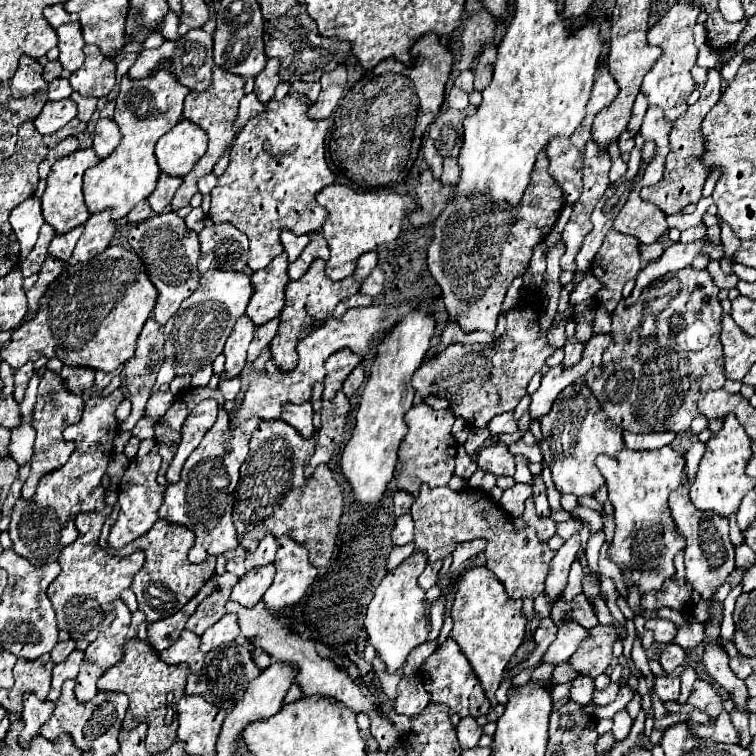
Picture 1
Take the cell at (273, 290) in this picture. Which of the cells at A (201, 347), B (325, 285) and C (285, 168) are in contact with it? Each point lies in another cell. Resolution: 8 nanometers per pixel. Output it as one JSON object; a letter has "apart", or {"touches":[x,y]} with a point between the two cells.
{"A":{"touches":[251,295]},"B":{"touches":[283,298]},"C":{"touches":[269,263]}}

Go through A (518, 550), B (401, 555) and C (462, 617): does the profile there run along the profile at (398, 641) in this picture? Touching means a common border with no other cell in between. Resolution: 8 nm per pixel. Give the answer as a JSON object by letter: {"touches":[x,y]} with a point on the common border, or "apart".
{"A":{"touches":[424,553]},"B":{"touches":[403,561]},"C":"apart"}

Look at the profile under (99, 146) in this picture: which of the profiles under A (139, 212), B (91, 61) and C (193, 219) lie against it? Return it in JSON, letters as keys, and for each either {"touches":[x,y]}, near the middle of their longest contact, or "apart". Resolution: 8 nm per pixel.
{"A":"apart","B":"apart","C":"apart"}

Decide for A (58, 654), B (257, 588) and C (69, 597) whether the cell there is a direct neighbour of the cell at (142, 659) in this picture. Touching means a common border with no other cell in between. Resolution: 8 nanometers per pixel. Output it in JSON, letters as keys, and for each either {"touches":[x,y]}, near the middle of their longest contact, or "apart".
{"A":"apart","B":"apart","C":"apart"}

